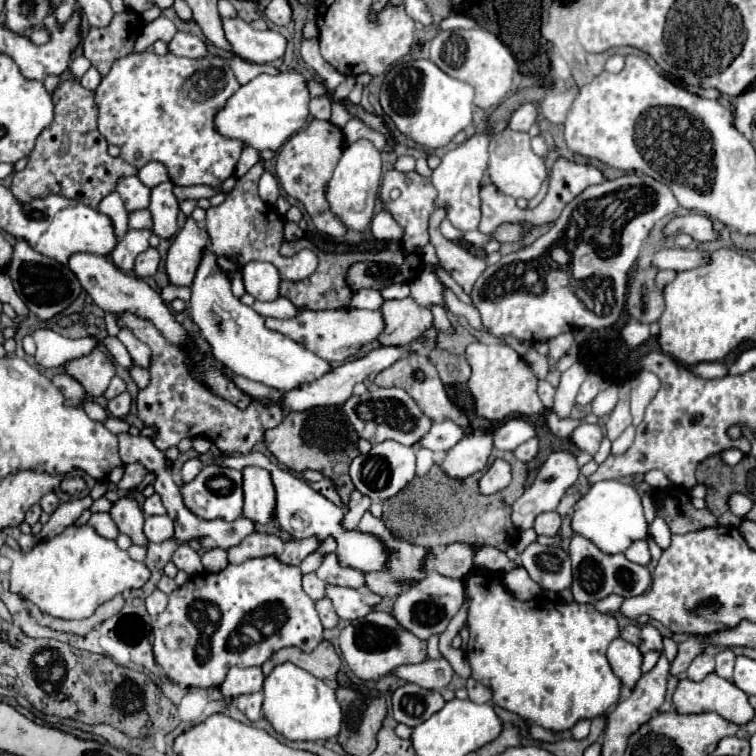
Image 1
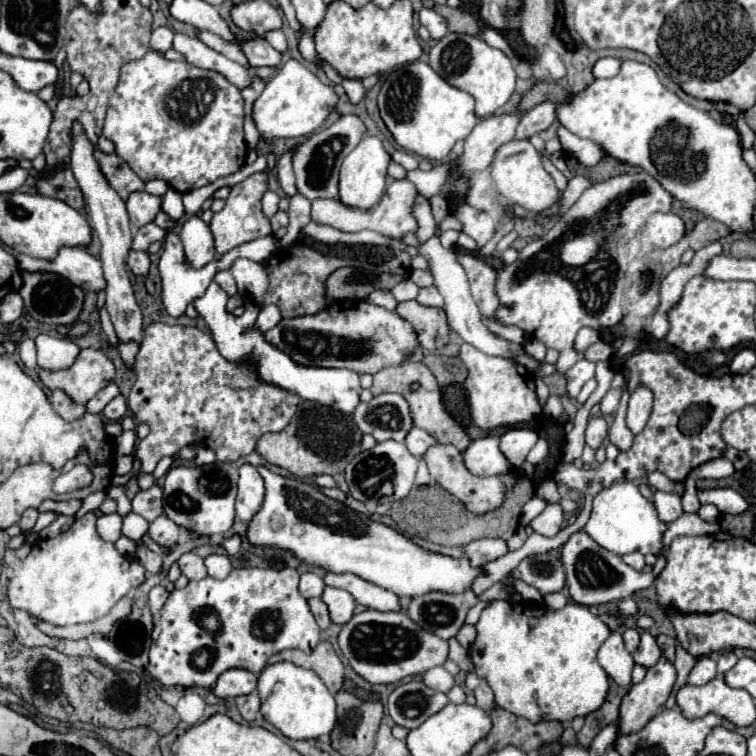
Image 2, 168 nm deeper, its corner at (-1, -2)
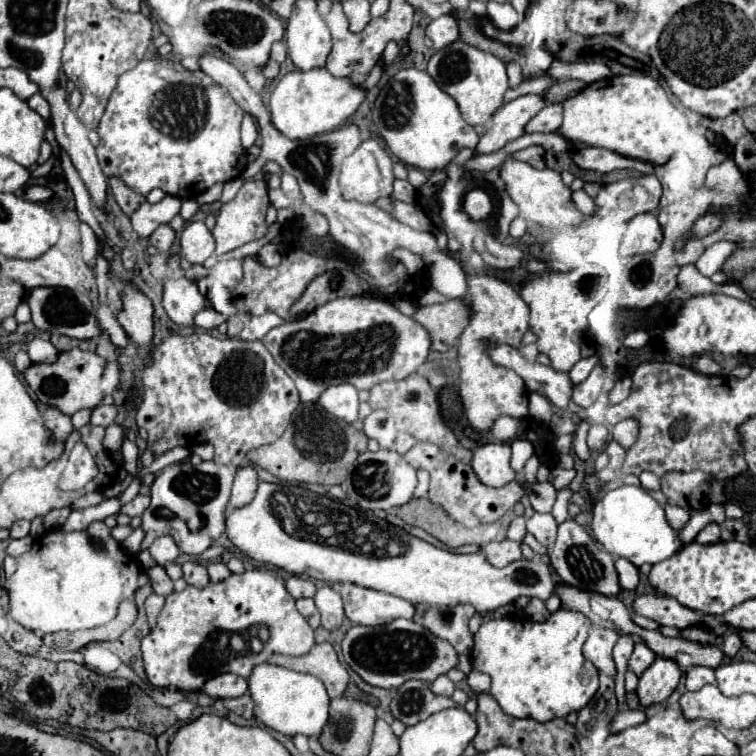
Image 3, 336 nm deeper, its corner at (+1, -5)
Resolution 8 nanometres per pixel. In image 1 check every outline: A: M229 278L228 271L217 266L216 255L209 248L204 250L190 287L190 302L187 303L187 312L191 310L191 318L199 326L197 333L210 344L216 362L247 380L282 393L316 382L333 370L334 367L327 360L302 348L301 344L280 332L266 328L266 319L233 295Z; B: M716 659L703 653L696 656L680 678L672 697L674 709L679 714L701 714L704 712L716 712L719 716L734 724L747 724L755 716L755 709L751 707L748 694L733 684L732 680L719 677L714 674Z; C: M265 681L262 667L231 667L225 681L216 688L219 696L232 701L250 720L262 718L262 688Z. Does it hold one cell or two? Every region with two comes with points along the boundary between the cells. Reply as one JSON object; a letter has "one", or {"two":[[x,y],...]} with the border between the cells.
{"A":"one","B":{"two":[[713,673],[708,673],[698,681],[682,676]]},"C":{"two":[[261,691],[243,693],[231,700]]}}

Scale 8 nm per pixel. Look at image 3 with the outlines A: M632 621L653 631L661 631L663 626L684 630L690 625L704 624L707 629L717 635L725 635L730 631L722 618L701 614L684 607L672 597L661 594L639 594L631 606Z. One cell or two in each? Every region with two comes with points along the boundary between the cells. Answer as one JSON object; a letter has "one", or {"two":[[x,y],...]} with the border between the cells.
{"A":{"two":[[631,612],[633,611],[652,618],[661,627]]}}

